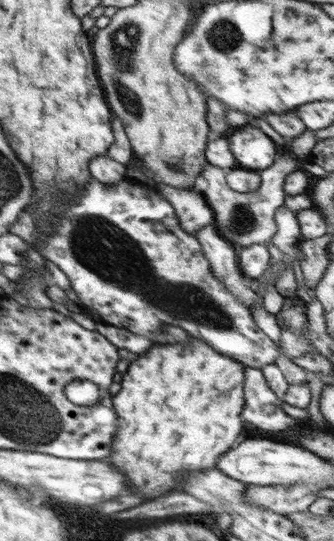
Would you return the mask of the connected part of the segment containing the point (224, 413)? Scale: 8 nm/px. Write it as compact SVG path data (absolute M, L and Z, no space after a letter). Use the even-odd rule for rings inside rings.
M196 337L190 338L186 346L172 341L153 344L131 362L123 375L122 389L109 399L119 419L112 452L106 460L128 476L130 490L160 496L170 488L180 488L180 470L215 468L217 458L236 444L238 434L244 430L240 412L244 408L245 367Z

